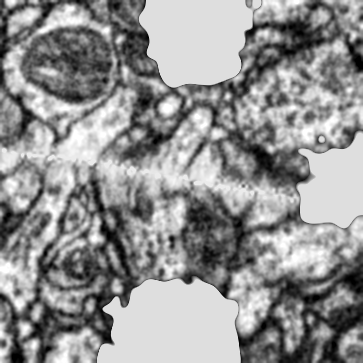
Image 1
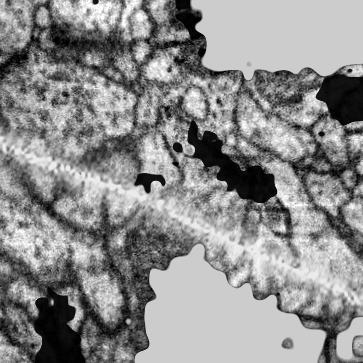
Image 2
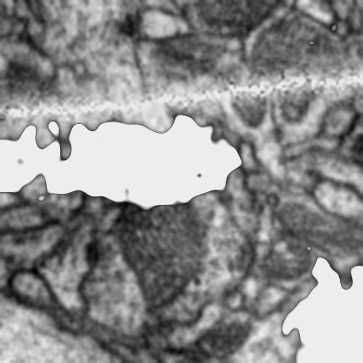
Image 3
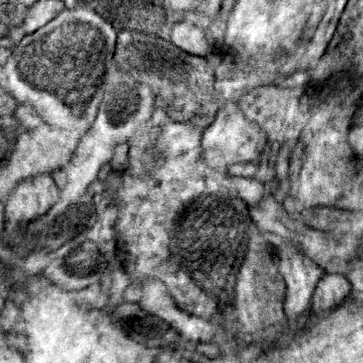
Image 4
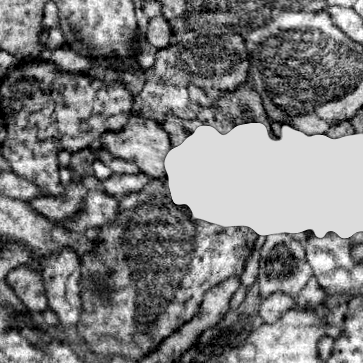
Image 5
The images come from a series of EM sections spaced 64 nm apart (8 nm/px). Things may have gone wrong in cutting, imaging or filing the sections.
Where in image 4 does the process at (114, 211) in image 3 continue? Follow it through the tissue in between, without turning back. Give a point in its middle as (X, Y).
(275, 240)

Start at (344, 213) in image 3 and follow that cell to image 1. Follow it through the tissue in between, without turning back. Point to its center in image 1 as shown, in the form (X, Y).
(18, 192)

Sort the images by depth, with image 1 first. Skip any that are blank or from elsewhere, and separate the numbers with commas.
1, 2, 5, 4, 3

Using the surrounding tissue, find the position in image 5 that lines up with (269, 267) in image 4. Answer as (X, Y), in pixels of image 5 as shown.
(97, 265)

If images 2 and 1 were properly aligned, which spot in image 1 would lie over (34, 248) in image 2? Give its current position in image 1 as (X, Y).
(328, 247)

